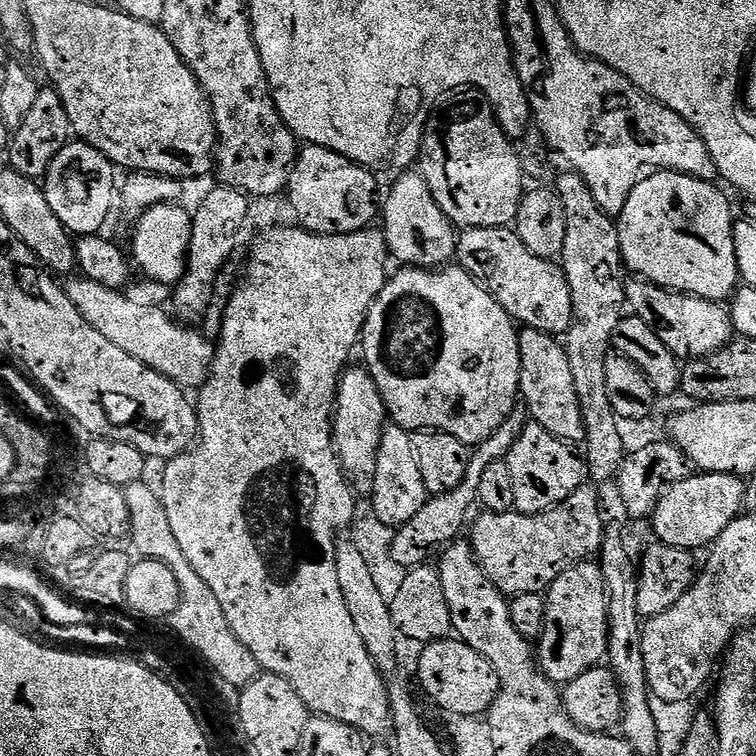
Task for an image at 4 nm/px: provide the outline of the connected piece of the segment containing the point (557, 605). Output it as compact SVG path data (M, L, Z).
M577 562L564 569L547 589L543 632L538 637L540 671L557 686L597 667L608 651L608 595L596 562Z

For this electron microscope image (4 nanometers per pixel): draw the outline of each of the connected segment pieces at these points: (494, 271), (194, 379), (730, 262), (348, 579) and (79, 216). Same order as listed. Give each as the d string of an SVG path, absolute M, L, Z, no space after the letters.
M511 227L466 228L459 233L455 259L492 295L517 325L542 330L557 338L572 324L570 282L556 260L547 260L530 250Z
M83 274L73 275L72 278L69 284L63 285L70 302L74 302L78 314L82 314L82 318L86 318L86 322L90 322L90 326L94 326L94 330L102 334L102 338L114 342L118 350L130 354L130 358L138 358L138 362L150 366L150 370L170 378L185 390L199 389L208 379L208 374L212 371L214 344L202 333L195 332L192 329L195 327L171 315L168 317L162 309L155 308L152 304L131 300L130 297L123 296L123 291L87 280Z
M663 170L641 178L616 220L625 269L671 292L727 301L741 278L734 254L732 204L716 186L710 180Z
M340 538L336 541L336 570L338 572L338 586L342 589L342 598L346 598L346 610L350 610L350 618L362 642L366 642L366 650L375 662L377 670L382 674L389 674L396 668L396 640L398 633L391 618L391 610L386 600L382 599L373 583L373 576L369 573L361 551L354 546L350 538Z
M69 142L50 162L42 177L42 187L50 210L58 214L58 222L68 229L73 237L95 236L112 212L112 195L117 195L117 169L94 146L83 142Z

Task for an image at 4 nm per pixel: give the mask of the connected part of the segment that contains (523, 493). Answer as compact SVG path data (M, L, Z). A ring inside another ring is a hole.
M529 422L521 430L520 436L513 444L513 448L507 454L507 462L510 466L510 478L514 485L515 511L522 512L526 516L532 516L536 512L547 512L550 508L557 508L574 490L578 490L586 482L586 460L583 455L575 452L573 445L567 440L560 440L550 430L542 425Z

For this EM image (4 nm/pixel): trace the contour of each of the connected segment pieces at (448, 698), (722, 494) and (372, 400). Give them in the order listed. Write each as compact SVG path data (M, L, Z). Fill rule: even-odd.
M447 638L425 643L420 656L420 665L416 668L416 676L420 679L420 688L437 704L442 713L452 715L478 715L484 716L491 708L494 698L500 689L500 679L478 654L478 650L464 644L459 638Z
M698 472L675 483L664 492L651 514L650 525L654 528L655 539L664 545L689 550L711 545L743 511L744 484L741 480L735 473Z
M349 367L340 377L334 405L332 443L336 450L336 457L340 460L340 466L344 469L344 475L349 481L370 482L375 477L379 443L382 442L386 425L386 409L382 394L378 394L378 386L367 367L359 367Z

